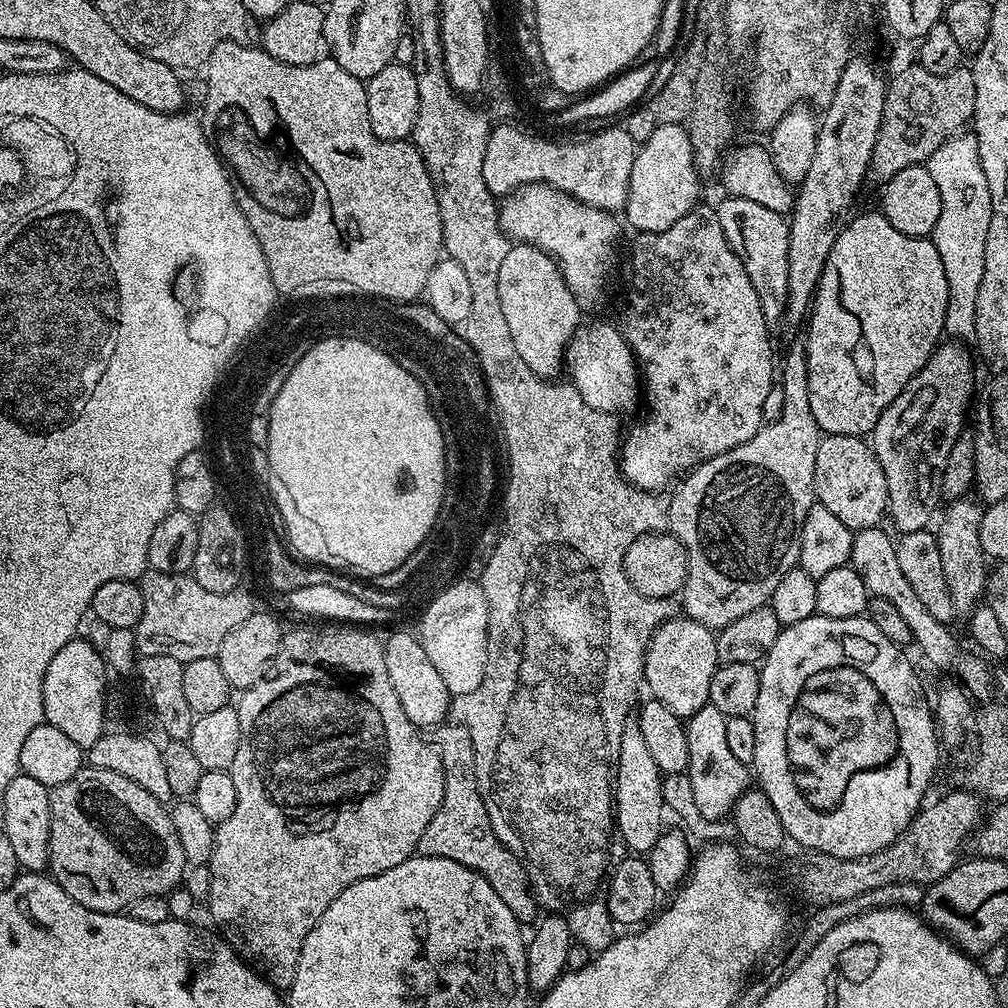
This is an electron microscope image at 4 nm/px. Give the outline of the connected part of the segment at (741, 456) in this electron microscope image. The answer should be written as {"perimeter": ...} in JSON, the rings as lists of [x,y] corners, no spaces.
{"perimeter":[[[797,342],[788,348],[789,356],[784,360],[784,369],[779,369],[778,384],[784,390],[784,405],[782,414],[773,424],[764,424],[742,446],[738,446],[729,452],[718,454],[714,458],[697,464],[691,472],[687,473],[675,485],[676,493],[668,500],[668,523],[667,531],[674,534],[684,544],[688,555],[688,577],[682,589],[682,612],[689,620],[697,620],[707,628],[719,630],[730,626],[736,618],[742,618],[742,614],[750,614],[750,610],[765,607],[771,601],[774,594],[774,586],[782,582],[782,574],[786,574],[797,567],[800,559],[800,539],[802,538],[802,526],[806,522],[806,514],[811,510],[814,503],[814,454],[818,454],[818,446],[822,439],[820,427],[814,422],[814,414],[810,410],[810,390],[808,389],[808,371],[806,370],[806,358],[804,357],[803,343]]]}

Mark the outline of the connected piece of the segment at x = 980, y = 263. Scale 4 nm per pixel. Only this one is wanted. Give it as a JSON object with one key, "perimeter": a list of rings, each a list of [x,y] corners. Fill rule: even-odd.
{"perimeter":[[[971,131],[951,136],[926,161],[930,178],[942,196],[942,214],[930,237],[946,270],[948,305],[944,330],[949,337],[968,342],[975,337],[974,318],[978,310],[978,286],[982,286],[982,270],[986,270],[986,234],[990,234],[992,199],[986,174],[978,154],[978,142]],[[952,335],[952,336],[951,336]]]}

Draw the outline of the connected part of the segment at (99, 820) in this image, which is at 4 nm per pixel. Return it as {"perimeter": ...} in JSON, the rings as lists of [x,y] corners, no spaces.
{"perimeter":[[[85,766],[81,768],[70,782],[62,782],[57,788],[50,792],[50,858],[48,859],[48,868],[53,880],[74,898],[82,906],[86,906],[92,912],[115,912],[123,913],[138,898],[150,898],[151,896],[167,896],[168,893],[181,887],[185,879],[186,869],[189,867],[186,854],[182,854],[182,842],[178,842],[178,830],[174,830],[171,811],[158,799],[150,790],[142,790],[138,782],[130,782],[130,778],[122,778],[122,774],[114,774],[114,770],[102,770]]]}

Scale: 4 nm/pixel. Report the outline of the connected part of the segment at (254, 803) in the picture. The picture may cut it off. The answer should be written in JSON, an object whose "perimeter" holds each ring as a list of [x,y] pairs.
{"perimeter":[[[324,627],[328,628],[292,628],[289,632],[287,629],[281,635],[280,649],[268,665],[266,675],[254,682],[254,686],[239,693],[240,701],[235,707],[238,710],[238,722],[242,722],[242,738],[238,742],[238,754],[234,754],[230,769],[238,802],[234,806],[234,814],[230,814],[226,822],[215,825],[214,850],[207,862],[210,884],[206,906],[216,923],[215,931],[235,952],[240,953],[241,960],[249,968],[278,990],[286,990],[294,982],[298,958],[302,954],[302,942],[306,942],[306,934],[310,934],[322,914],[326,914],[326,906],[330,906],[330,902],[334,902],[334,898],[338,898],[346,886],[374,874],[382,874],[409,860],[416,852],[426,826],[430,826],[430,818],[434,818],[438,806],[442,806],[444,793],[444,771],[440,755],[422,735],[421,729],[415,728],[402,711],[402,702],[398,702],[398,694],[394,694],[394,686],[390,686],[390,674],[386,674],[384,648],[377,648],[376,641],[369,640],[363,633],[363,627]]]}

